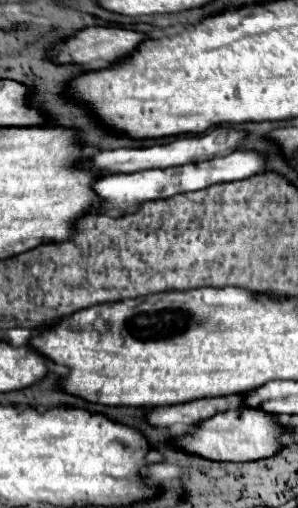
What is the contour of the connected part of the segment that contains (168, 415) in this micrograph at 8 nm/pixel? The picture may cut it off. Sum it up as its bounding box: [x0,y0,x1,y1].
[148,395,244,433]

